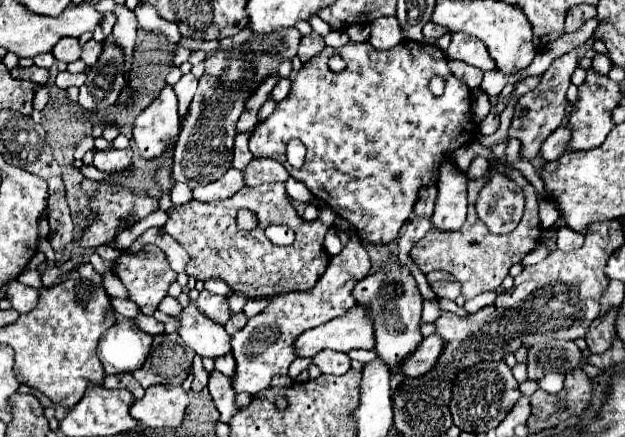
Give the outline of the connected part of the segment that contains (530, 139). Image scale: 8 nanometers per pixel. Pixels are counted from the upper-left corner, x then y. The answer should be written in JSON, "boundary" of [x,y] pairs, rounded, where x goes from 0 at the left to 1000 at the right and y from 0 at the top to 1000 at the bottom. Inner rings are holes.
{"boundary":[[[918,108],[912,121],[893,130],[883,140],[880,158],[867,172],[867,185],[858,204],[845,208],[842,217],[832,222],[829,240],[826,240],[826,254],[822,254],[822,272],[816,281],[816,304],[813,314],[826,314],[835,323],[835,359],[851,368],[861,346],[864,346],[864,327],[870,327],[870,318],[886,300],[893,295],[899,281],[902,281],[902,268],[906,268],[906,240],[909,240],[909,227],[906,227],[906,208],[912,199],[912,176],[918,167],[918,158],[925,153],[925,126],[928,126],[928,108]]]}

